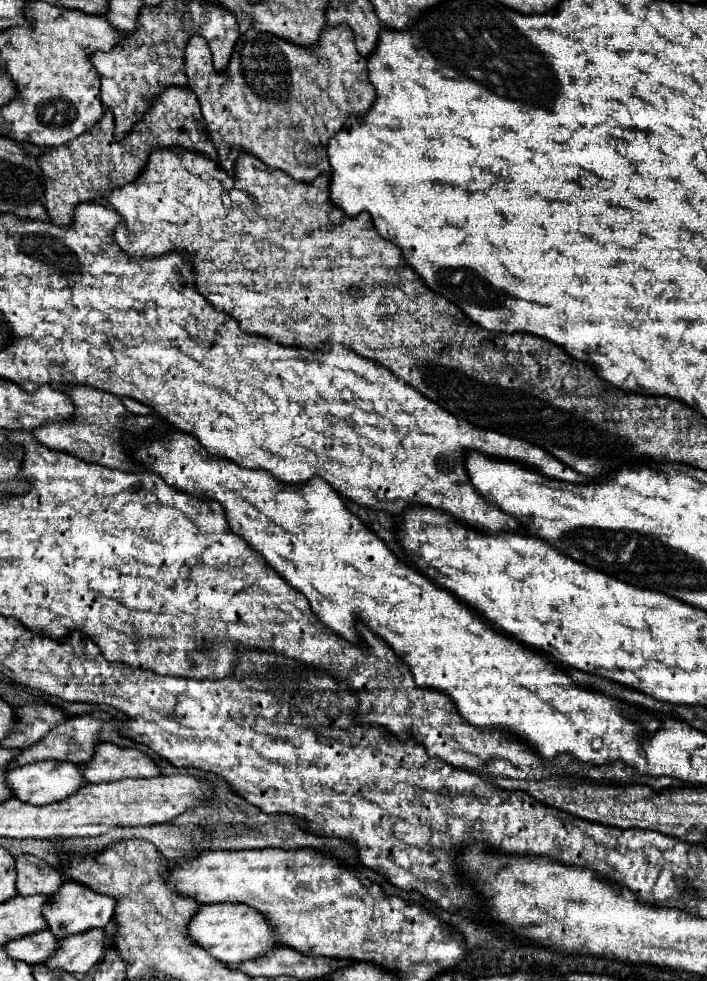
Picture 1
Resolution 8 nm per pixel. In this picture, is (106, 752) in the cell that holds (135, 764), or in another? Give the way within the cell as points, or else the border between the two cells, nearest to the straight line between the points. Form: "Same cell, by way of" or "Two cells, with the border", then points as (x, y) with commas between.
Same cell, by way of (121, 756)

